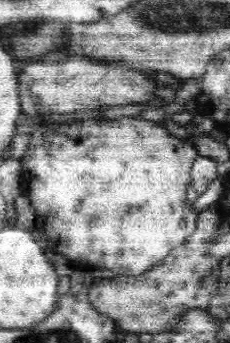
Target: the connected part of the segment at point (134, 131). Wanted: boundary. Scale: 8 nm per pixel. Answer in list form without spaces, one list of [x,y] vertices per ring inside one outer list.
[[[118,116],[118,120],[112,120],[112,122],[80,120],[80,122],[72,122],[72,124],[62,126],[60,134],[46,132],[46,128],[42,130],[42,126],[40,126],[32,134],[26,156],[22,156],[20,159],[25,194],[35,209],[35,224],[38,224],[36,231],[45,234],[48,237],[48,246],[54,248],[56,254],[61,254],[72,264],[76,264],[76,267],[88,269],[107,268],[114,272],[115,275],[120,276],[142,274],[143,271],[150,270],[159,262],[162,262],[168,254],[171,254],[170,250],[172,248],[176,249],[183,246],[188,241],[189,236],[194,235],[194,232],[196,232],[199,213],[194,210],[192,203],[188,201],[186,188],[188,188],[188,182],[190,182],[190,168],[192,168],[193,162],[198,155],[196,147],[190,143],[182,144],[178,137],[170,136],[170,131],[167,128],[164,130],[162,126],[154,124],[154,121],[136,120],[136,116]]]

